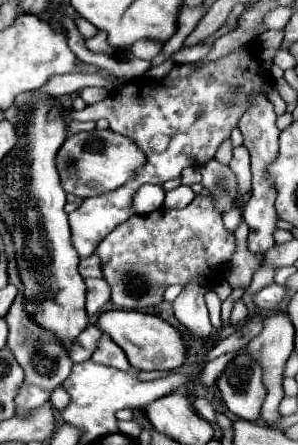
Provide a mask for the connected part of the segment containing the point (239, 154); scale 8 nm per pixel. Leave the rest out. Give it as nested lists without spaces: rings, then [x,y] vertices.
[[[238,146],[234,148],[234,158],[230,162],[230,168],[236,172],[238,176],[238,186],[240,186],[240,192],[246,194],[250,192],[250,180],[252,180],[252,172],[250,172],[250,154],[244,146]]]

